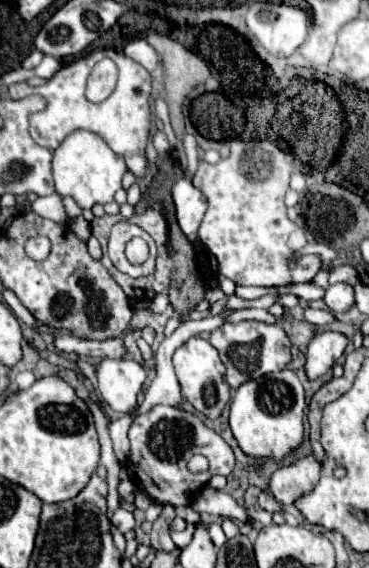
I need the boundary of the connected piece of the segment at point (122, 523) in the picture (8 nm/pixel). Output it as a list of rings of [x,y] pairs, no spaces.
[[[118,509],[116,513],[114,513],[114,517],[112,517],[112,523],[118,527],[118,531],[120,533],[128,533],[130,529],[134,529],[134,515],[130,513],[130,511],[126,511],[126,509]]]

